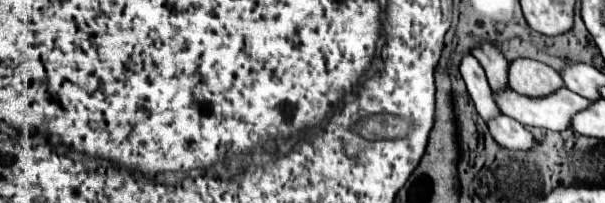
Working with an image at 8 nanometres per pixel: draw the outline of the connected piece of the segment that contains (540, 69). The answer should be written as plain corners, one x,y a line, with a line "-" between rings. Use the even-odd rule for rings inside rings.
515,59
509,65
509,87
527,97
547,97
565,87
561,75
549,65
533,59

